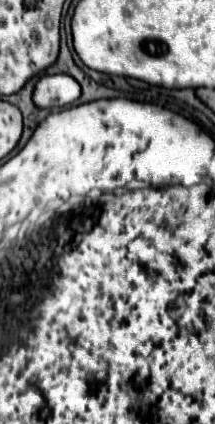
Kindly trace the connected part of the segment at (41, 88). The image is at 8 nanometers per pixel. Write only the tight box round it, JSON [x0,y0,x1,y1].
[33,74,81,108]

